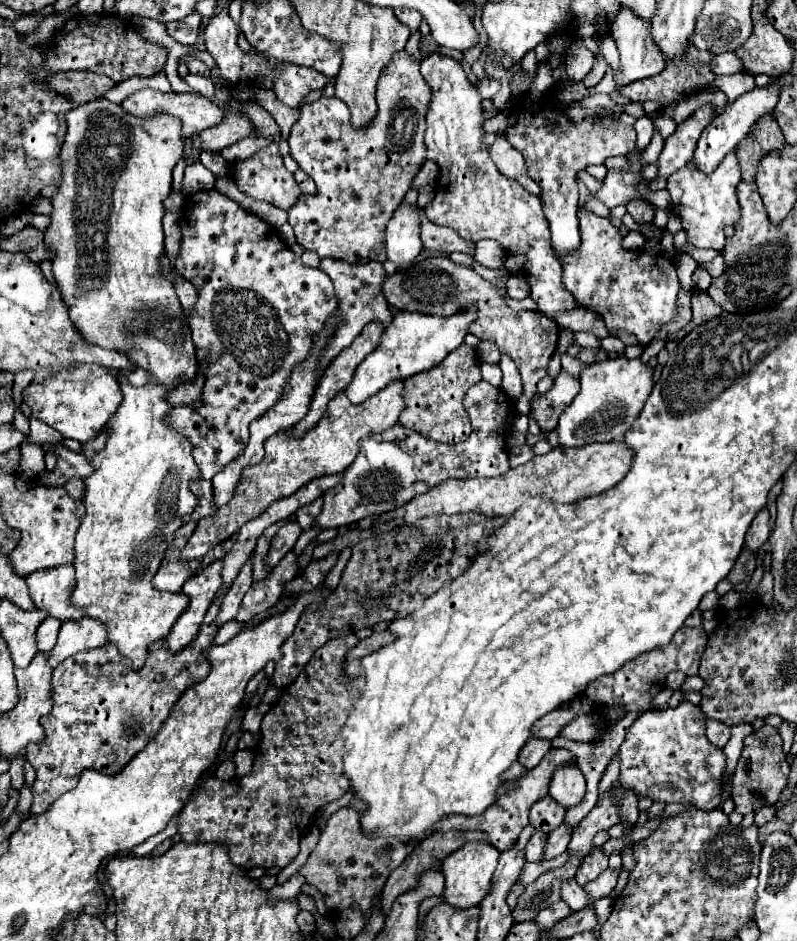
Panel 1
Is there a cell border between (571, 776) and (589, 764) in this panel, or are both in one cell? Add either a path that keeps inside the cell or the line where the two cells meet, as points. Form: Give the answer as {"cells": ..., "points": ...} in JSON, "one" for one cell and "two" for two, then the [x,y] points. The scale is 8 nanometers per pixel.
{"cells":"two","points":[[567,811],[580,804],[587,790],[584,774],[582,774],[577,761],[574,760]]}

